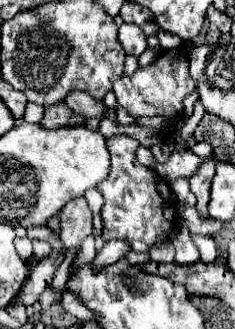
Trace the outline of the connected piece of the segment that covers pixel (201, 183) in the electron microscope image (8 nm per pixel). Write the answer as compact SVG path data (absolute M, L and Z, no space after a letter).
M206 161L200 171L196 171L192 177L190 177L190 185L192 185L192 193L196 195L196 209L198 209L198 215L202 219L210 219L208 217L208 201L210 201L210 181L214 177L214 167L216 167L216 161Z

